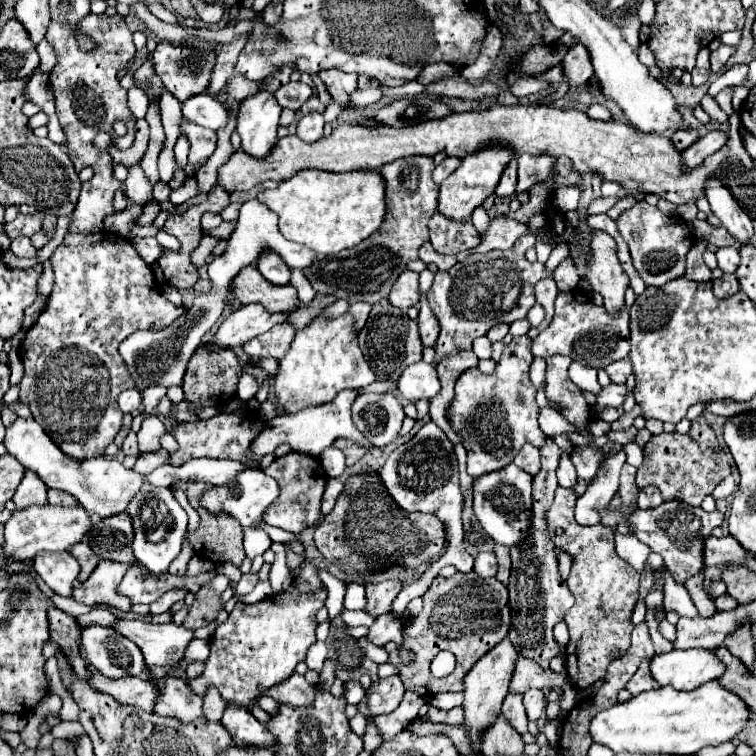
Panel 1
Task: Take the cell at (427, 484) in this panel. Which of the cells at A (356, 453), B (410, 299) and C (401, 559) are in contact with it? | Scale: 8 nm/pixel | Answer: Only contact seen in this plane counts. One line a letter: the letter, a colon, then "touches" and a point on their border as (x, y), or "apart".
A: apart
B: apart
C: touches (412, 510)

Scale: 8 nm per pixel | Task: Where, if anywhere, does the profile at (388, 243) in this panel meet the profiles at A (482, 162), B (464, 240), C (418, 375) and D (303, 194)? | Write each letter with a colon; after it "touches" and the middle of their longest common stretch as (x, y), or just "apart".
A: touches (437, 198)
B: touches (427, 227)
C: apart
D: touches (371, 233)

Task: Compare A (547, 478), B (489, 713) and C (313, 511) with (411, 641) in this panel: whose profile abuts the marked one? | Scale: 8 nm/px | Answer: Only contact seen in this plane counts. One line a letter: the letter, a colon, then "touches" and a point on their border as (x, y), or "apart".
A: touches (509, 610)
B: touches (479, 659)
C: apart

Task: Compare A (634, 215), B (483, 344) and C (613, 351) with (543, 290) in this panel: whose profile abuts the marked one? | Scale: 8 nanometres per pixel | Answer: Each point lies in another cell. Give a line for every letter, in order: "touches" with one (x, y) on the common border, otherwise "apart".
A: apart
B: apart
C: touches (552, 316)

